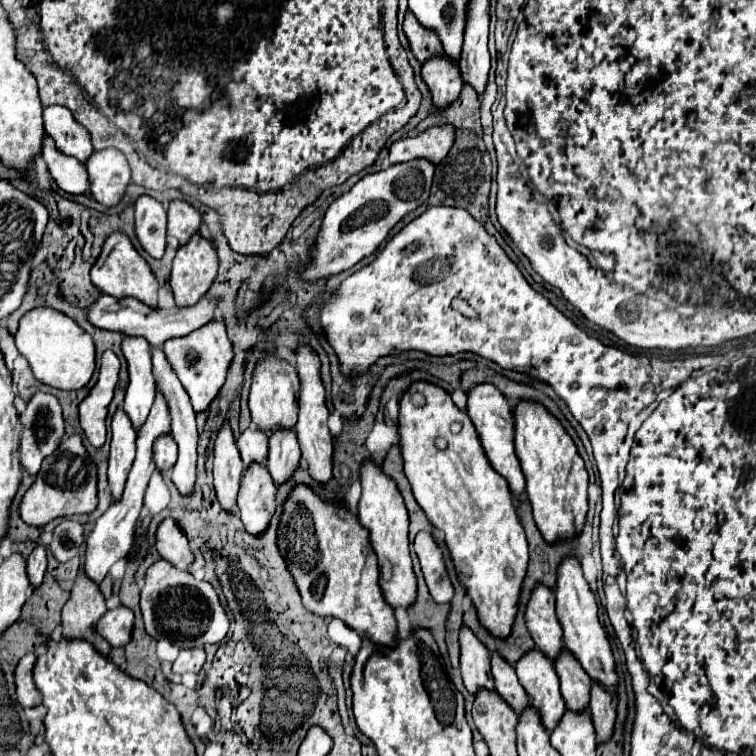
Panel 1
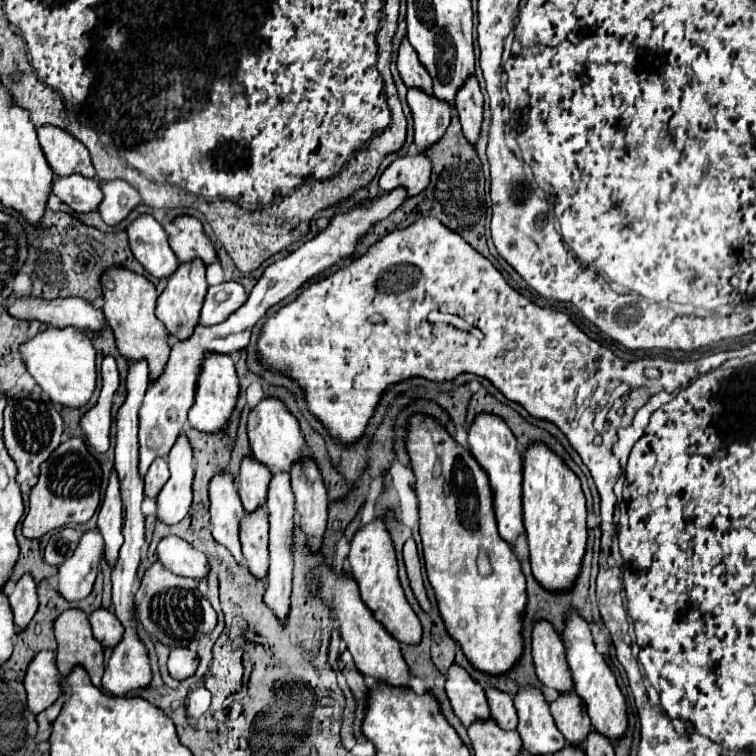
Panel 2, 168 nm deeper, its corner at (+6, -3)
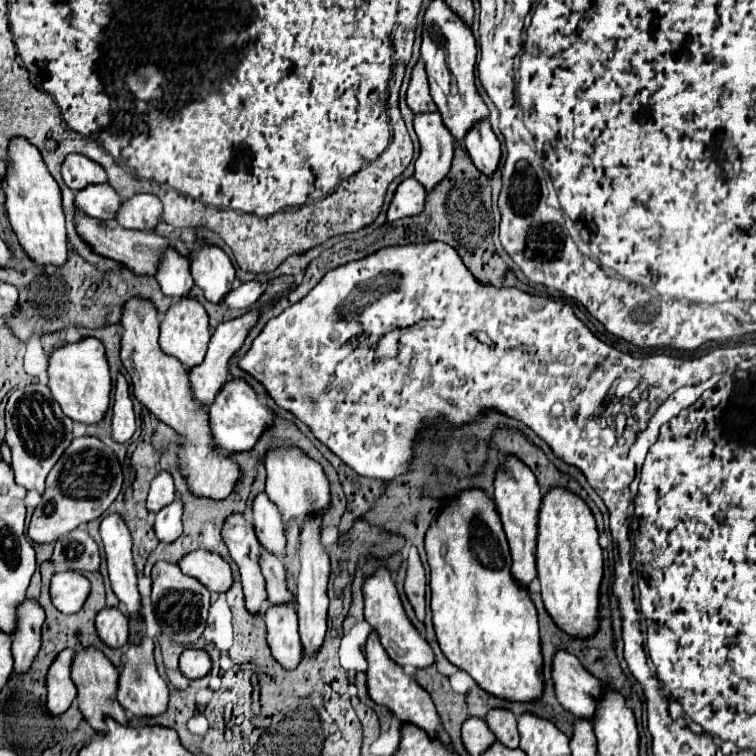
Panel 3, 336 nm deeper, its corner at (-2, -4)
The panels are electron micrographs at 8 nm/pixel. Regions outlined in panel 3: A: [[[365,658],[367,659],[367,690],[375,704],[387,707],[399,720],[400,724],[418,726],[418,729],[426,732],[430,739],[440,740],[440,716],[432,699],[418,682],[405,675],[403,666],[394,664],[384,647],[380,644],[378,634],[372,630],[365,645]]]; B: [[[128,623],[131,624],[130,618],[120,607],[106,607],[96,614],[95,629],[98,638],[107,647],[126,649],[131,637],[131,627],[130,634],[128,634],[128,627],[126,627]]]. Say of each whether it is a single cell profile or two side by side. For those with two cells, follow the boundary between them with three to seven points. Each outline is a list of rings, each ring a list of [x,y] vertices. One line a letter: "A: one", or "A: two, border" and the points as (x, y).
A: one
B: one

